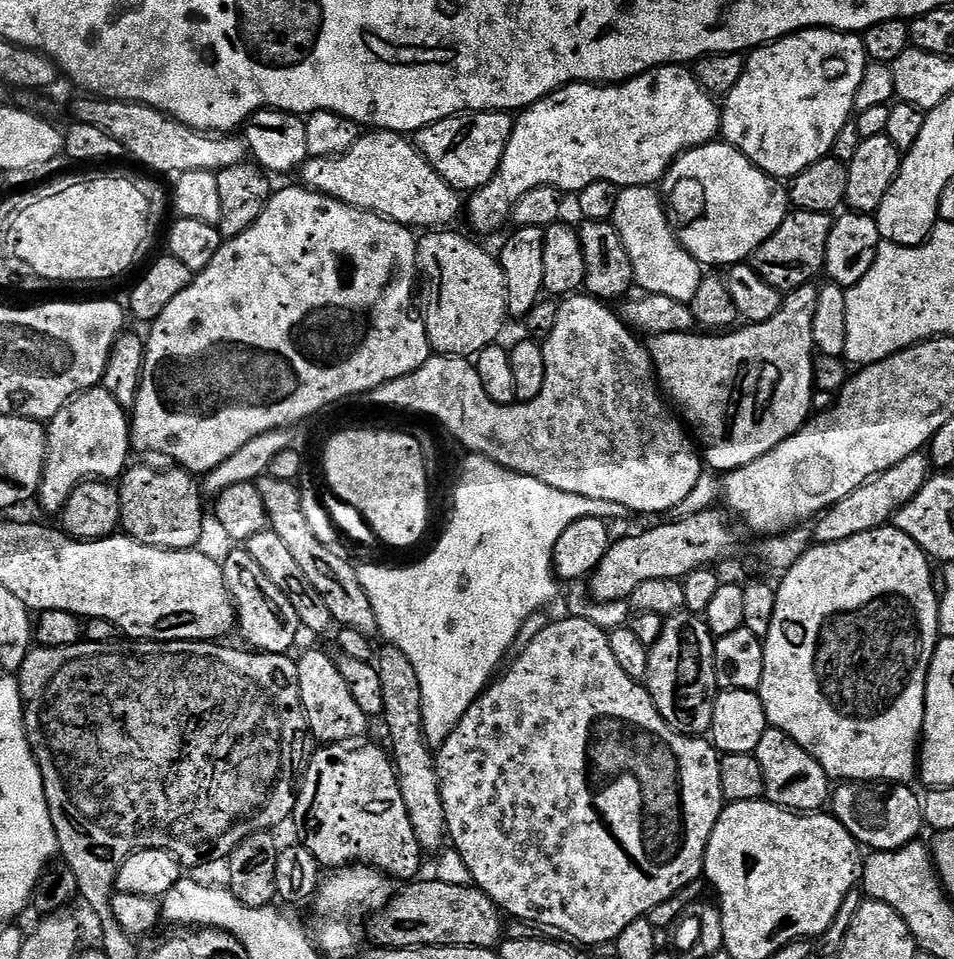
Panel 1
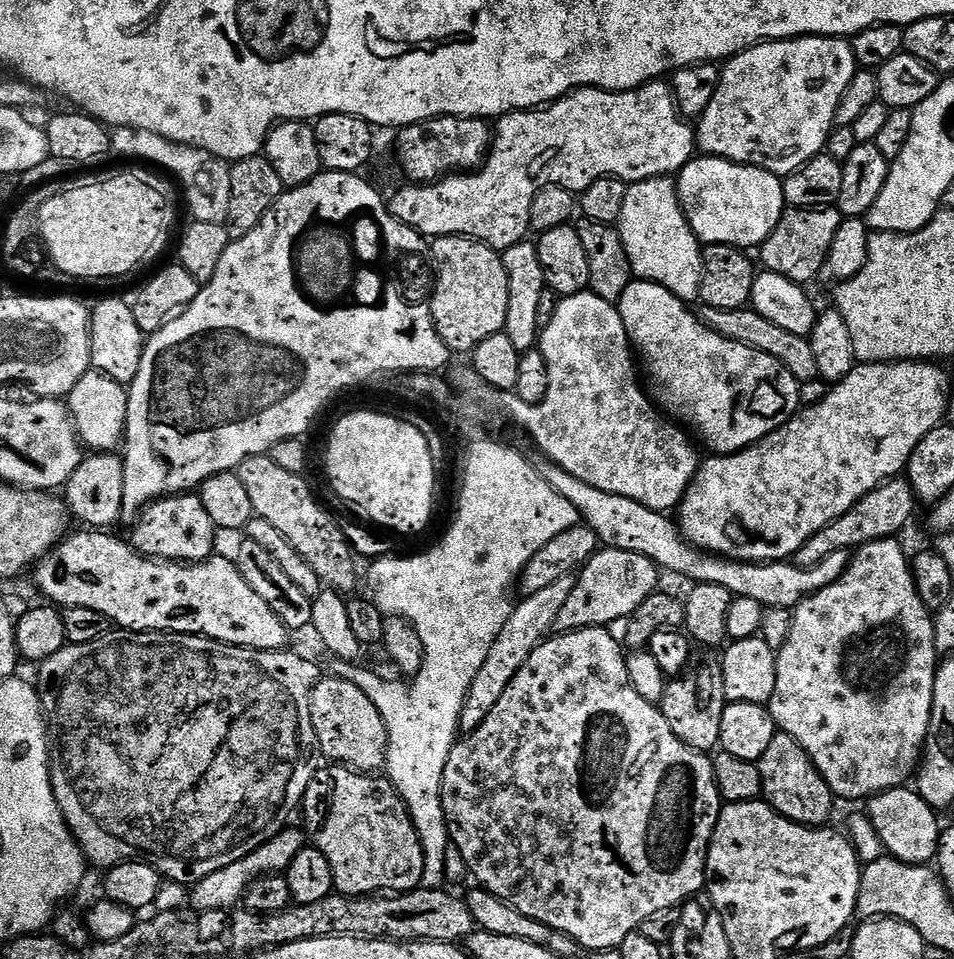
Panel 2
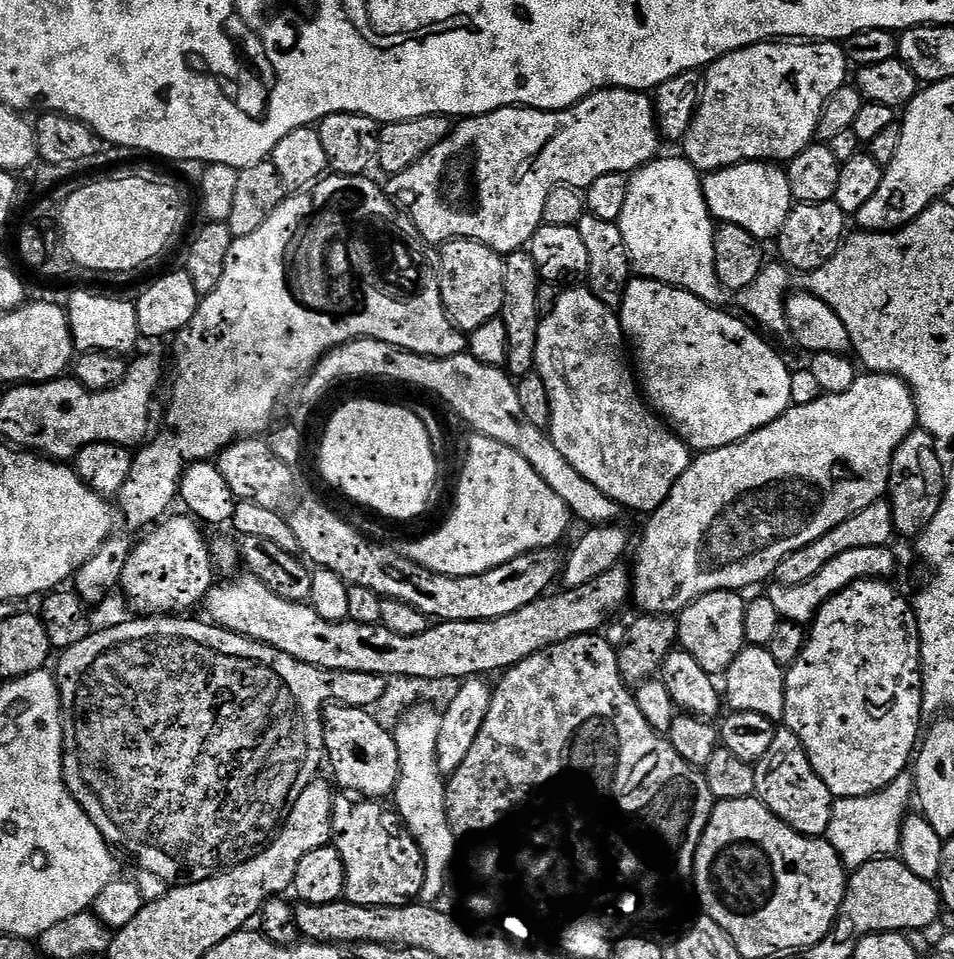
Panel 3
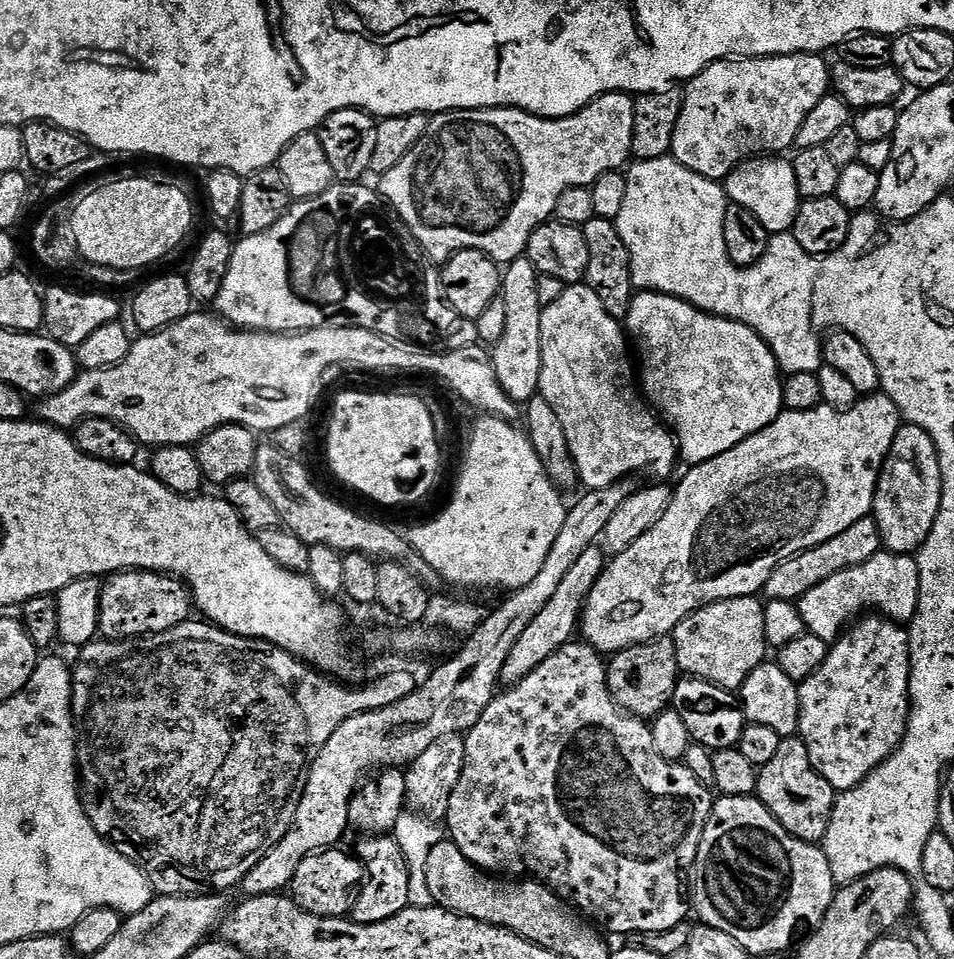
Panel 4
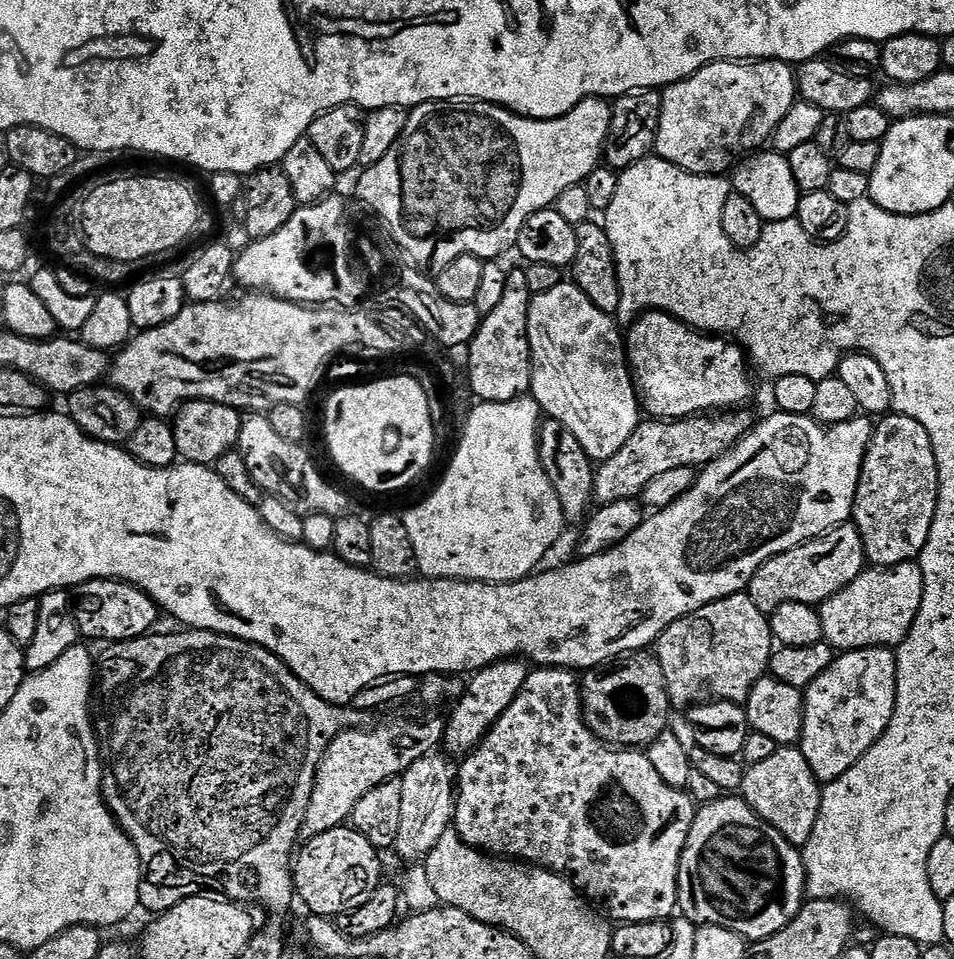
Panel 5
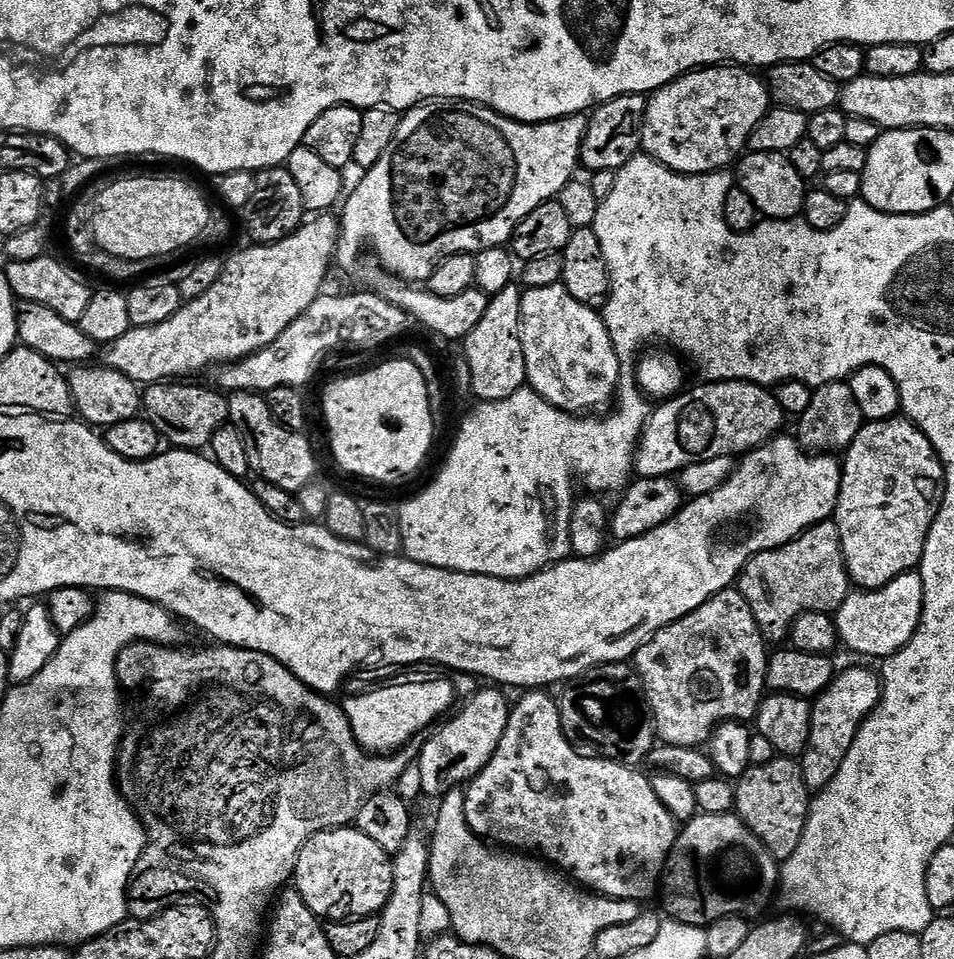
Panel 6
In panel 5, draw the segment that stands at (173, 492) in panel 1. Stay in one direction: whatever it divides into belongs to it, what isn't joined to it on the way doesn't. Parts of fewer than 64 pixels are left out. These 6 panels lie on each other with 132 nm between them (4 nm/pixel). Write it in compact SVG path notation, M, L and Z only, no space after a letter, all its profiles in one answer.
M87 580L74 589L74 619L77 633L88 640L109 640L113 646L125 640L136 640L153 631L156 619L162 616L146 593L123 580Z

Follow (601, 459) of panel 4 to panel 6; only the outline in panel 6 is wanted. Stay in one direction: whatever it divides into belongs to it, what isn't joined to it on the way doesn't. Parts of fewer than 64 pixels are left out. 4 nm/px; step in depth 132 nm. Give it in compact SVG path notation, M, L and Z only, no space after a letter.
M563 283L541 288L529 288L522 295L522 318L520 319L522 350L526 354L527 383L546 402L564 412L588 414L592 408L611 405L620 387L622 365L614 350L603 315L593 305L578 302L567 292Z

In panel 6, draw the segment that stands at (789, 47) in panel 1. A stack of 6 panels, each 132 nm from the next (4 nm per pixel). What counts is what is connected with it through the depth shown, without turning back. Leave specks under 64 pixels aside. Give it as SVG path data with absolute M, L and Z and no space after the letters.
M713 66L687 72L674 82L651 93L646 100L644 125L640 131L643 151L663 164L669 173L681 172L681 177L707 176L735 165L748 148L748 140L770 111L770 88L755 71L744 66Z

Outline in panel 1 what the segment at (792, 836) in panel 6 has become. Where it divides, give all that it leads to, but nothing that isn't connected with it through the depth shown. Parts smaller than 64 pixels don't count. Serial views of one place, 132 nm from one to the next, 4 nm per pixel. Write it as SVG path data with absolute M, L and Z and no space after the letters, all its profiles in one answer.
M768 727L766 734L762 734L762 742L758 742L754 755L762 766L762 774L766 778L764 795L770 803L801 814L819 813L823 809L820 807L829 803L830 778L820 763L782 730Z

